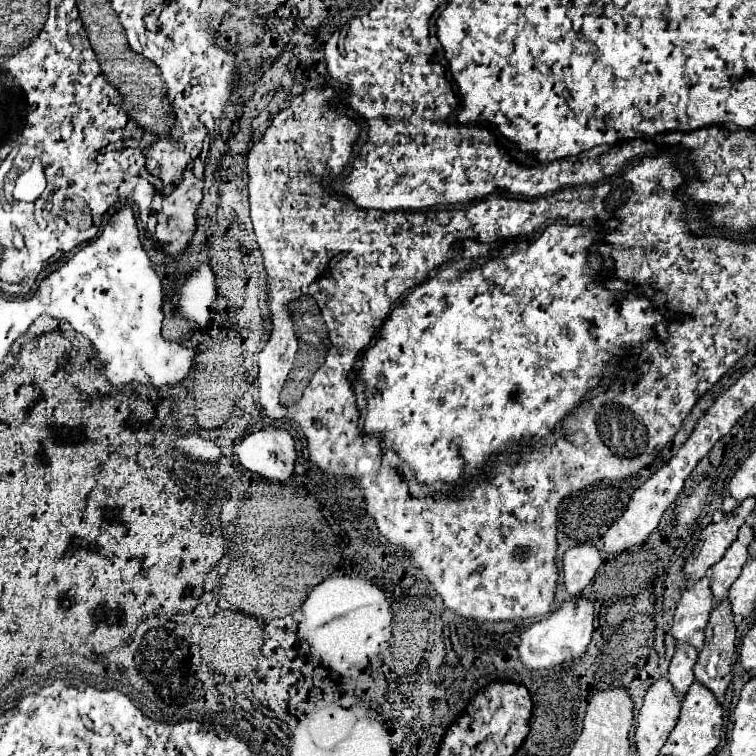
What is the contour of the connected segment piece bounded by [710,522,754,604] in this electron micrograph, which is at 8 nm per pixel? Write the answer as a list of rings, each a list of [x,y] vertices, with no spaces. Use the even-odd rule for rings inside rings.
[[[746,522],[740,528],[734,544],[722,556],[722,560],[710,568],[710,588],[712,588],[716,604],[720,604],[722,598],[726,598],[728,588],[740,576],[740,570],[748,560],[748,544],[752,542],[752,538],[754,538],[752,526]]]

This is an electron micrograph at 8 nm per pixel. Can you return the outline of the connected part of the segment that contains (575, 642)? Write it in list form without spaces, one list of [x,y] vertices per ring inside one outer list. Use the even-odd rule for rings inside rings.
[[[578,598],[578,600],[564,602],[556,612],[550,614],[550,618],[534,622],[528,630],[522,632],[522,644],[518,648],[522,664],[528,670],[544,670],[544,668],[554,668],[554,666],[580,660],[592,640],[592,632],[594,632],[592,614],[594,614],[592,604],[584,598]]]

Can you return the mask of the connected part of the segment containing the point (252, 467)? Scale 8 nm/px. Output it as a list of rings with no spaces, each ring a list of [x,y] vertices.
[[[258,430],[240,442],[236,454],[242,468],[264,480],[284,484],[294,474],[296,444],[288,430]]]

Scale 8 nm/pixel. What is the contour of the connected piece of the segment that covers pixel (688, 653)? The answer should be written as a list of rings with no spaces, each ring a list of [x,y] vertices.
[[[678,644],[676,646],[676,654],[674,654],[674,658],[670,662],[670,668],[668,668],[668,680],[672,682],[680,700],[684,698],[684,694],[688,692],[688,688],[694,682],[696,658],[698,658],[698,652],[692,650],[692,646],[688,646],[688,644]]]

